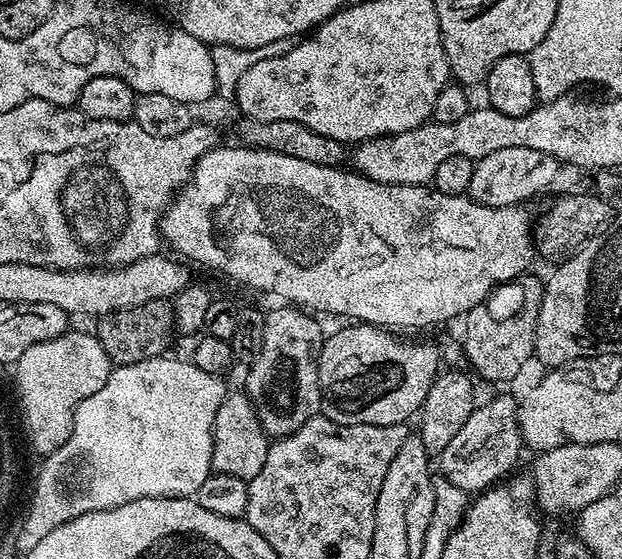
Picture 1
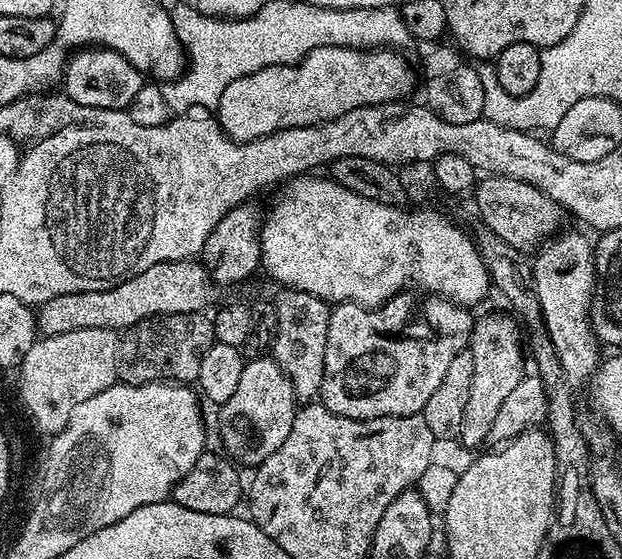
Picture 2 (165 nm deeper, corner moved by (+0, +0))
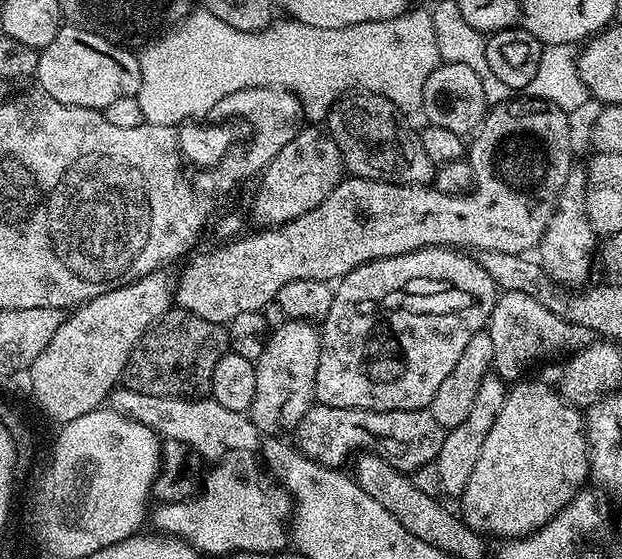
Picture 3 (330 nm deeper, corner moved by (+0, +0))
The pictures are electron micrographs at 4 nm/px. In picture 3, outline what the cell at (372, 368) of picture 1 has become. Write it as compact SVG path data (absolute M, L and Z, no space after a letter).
M433 246L419 248L417 252L407 252L401 256L383 256L380 260L371 260L346 274L336 285L330 302L330 310L325 314L320 332L320 357L316 371L316 400L326 406L339 408L357 408L371 412L393 412L394 410L414 410L415 408L427 409L428 404L442 386L446 374L454 370L454 362L458 362L466 342L474 338L476 332L487 325L491 310L495 305L498 295L498 286L486 270L482 270L479 259L470 257L460 250L453 250L448 246Z

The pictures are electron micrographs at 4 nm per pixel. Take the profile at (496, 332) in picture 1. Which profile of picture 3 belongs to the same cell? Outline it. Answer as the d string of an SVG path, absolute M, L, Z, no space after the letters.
M495 374L485 376L470 406L470 414L466 414L466 422L445 431L442 450L438 450L434 461L438 466L440 492L443 495L458 498L466 490L466 482L470 482L470 474L474 474L474 466L478 466L478 454L482 454L482 446L486 442L486 436L490 434L490 426L494 426L498 410L502 410L502 402L508 390L509 385L499 376Z

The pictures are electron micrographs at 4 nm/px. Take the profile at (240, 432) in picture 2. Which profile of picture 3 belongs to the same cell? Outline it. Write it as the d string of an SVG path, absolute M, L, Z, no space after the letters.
M306 320L284 321L268 333L266 350L256 359L254 402L247 410L254 426L265 434L288 434L300 423L316 400L316 371L320 357L320 332Z

